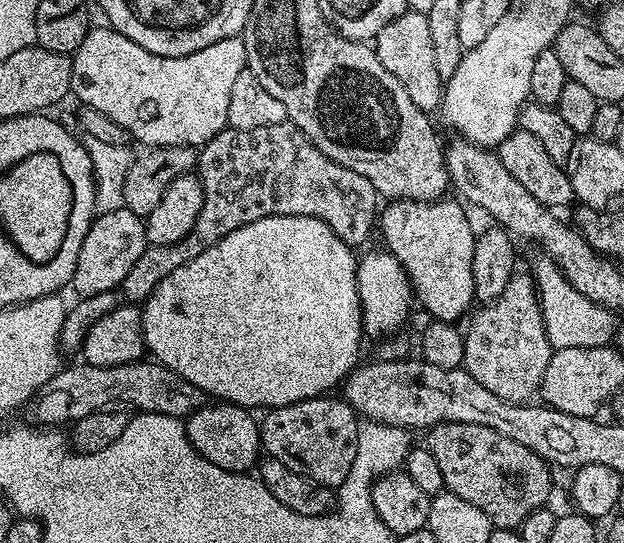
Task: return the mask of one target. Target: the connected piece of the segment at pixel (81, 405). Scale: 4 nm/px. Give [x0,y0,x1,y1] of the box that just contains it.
[25,360,205,428]

